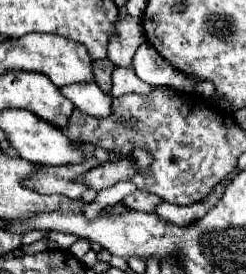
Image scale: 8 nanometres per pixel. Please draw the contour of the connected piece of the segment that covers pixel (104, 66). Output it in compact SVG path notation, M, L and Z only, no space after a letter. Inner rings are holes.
M108 59L94 63L94 81L108 95L110 95L110 89L112 89L112 71L114 71L114 63L108 61Z

